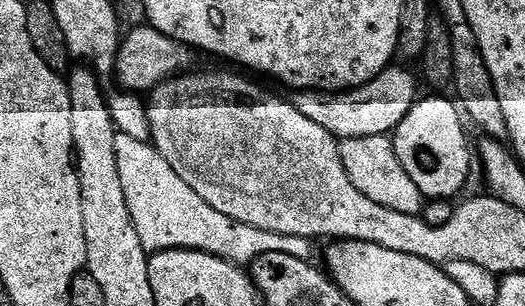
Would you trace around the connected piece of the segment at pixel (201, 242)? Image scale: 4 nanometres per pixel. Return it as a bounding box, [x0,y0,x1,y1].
[116,133,319,265]

